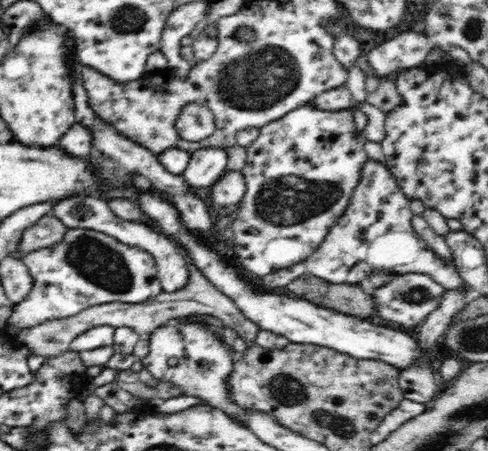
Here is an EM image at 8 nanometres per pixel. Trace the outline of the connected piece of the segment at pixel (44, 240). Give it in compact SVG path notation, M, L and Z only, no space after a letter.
M51 214L44 216L26 228L14 255L21 258L30 252L58 244L68 229L62 221Z

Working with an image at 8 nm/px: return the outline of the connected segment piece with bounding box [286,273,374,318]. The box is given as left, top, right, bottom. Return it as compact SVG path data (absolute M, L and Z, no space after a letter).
M304 273L286 285L286 290L296 294L298 298L306 298L318 306L332 308L342 314L368 318L374 314L374 302L370 294L366 294L360 286L348 284L330 284L322 282L316 276Z

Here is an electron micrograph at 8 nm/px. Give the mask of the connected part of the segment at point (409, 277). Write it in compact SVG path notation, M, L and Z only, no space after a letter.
M404 273L397 276L398 278L394 278L390 284L374 290L372 296L374 296L374 302L376 302L376 314L384 320L398 322L398 324L415 332L426 316L438 306L446 288L427 274Z

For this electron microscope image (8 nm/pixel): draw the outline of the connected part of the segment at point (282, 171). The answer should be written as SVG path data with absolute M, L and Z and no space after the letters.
M312 103L303 104L260 127L256 140L246 147L246 164L241 173L247 189L238 202L238 216L232 222L232 229L234 252L251 278L259 279L305 261L346 211L361 168L369 159L365 151L368 140L356 129L352 114L352 109L327 111Z

